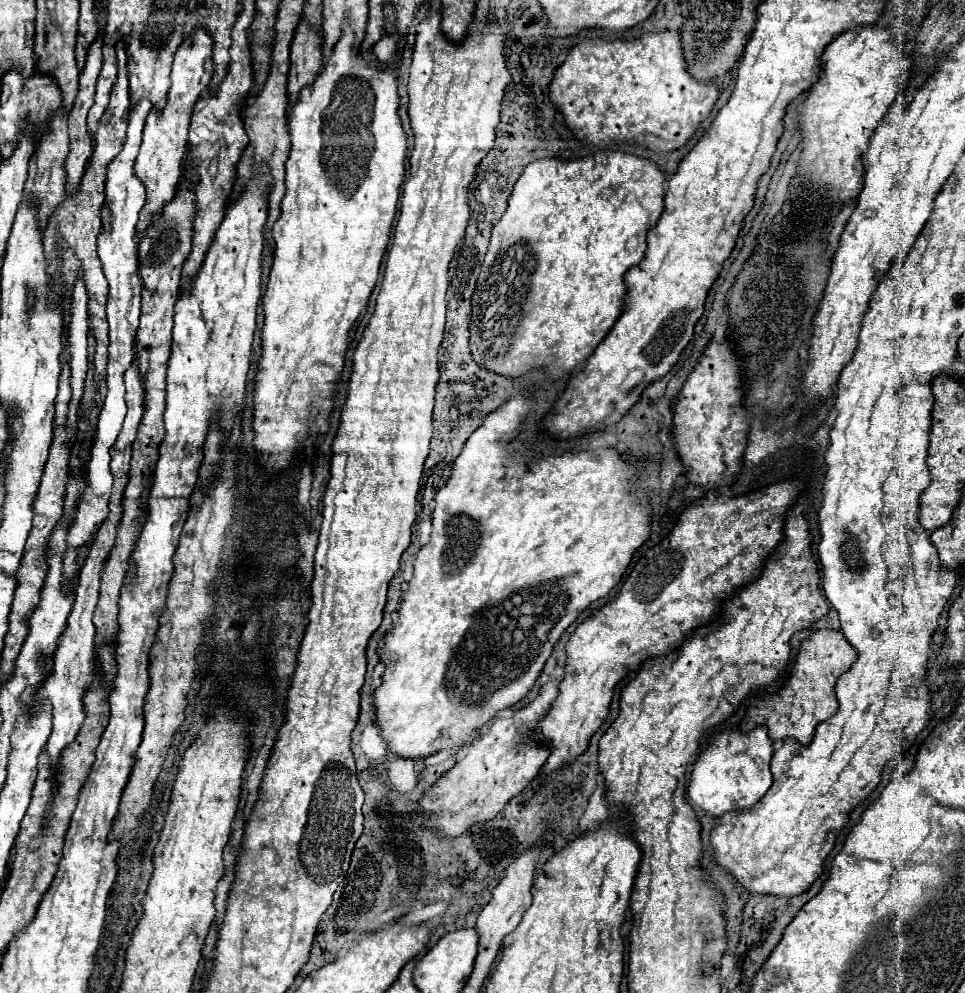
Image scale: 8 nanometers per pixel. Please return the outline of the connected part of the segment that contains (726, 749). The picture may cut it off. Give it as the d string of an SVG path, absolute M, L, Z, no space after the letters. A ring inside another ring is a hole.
M762 727L750 731L748 735L742 735L734 729L716 735L710 741L710 747L706 747L694 763L688 785L688 799L712 817L752 807L766 795L766 791L772 785L772 751L774 747L768 739L768 731Z

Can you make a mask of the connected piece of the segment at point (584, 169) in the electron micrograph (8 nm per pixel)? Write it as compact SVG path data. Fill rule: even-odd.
M598 151L594 155L586 155L580 159L568 159L568 161L562 161L558 157L544 157L544 159L536 159L536 161L528 163L524 173L520 175L520 179L516 181L516 185L512 189L506 213L492 227L490 247L488 247L486 259L482 263L476 293L472 297L472 317L470 317L472 357L476 357L476 361L480 361L480 365L484 365L486 369L504 373L504 377L512 377L512 379L528 373L530 369L538 369L538 367L544 367L552 379L560 379L562 375L570 373L578 363L586 361L624 311L624 299L628 293L624 275L630 267L638 265L646 255L646 233L648 233L648 229L652 229L656 225L658 217L662 215L664 183L666 183L666 173L660 165L656 165L654 161L650 161L646 157L624 153L624 151Z

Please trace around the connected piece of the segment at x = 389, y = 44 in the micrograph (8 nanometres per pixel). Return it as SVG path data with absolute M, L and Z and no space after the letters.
M388 1L384 3L384 21L386 21L386 33L380 41L376 41L372 45L372 49L368 51L368 55L374 57L372 65L364 53L360 49L354 47L354 31L348 25L348 21L342 27L342 37L340 41L334 45L330 59L324 63L322 71L314 77L314 81L310 85L306 85L300 91L300 97L296 101L296 105L292 105L292 109L288 111L288 133L292 139L292 149L286 161L286 195L282 201L282 215L276 221L276 227L272 229L272 237L276 243L274 249L274 263L270 269L270 281L268 281L268 289L264 295L264 329L262 329L262 359L260 359L260 367L258 367L258 375L256 375L256 385L254 385L254 449L260 455L260 463L268 469L268 471L280 471L284 467L288 467L292 463L292 459L304 451L308 437L316 437L314 447L320 445L322 435L328 431L328 417L330 411L334 407L332 403L332 395L334 395L334 383L340 377L342 365L344 365L344 353L348 349L350 343L350 331L356 323L356 319L360 317L360 313L366 311L368 305L368 297L374 289L374 283L378 279L378 269L380 269L380 261L382 255L386 251L388 239L390 239L390 227L396 215L396 203L400 197L400 185L404 181L404 161L406 161L406 151L408 151L408 137L406 131L402 129L402 121L398 117L398 107L400 107L400 95L398 95L398 67L400 67L400 51L398 51L398 43L400 43L400 35L396 33L396 3Z

